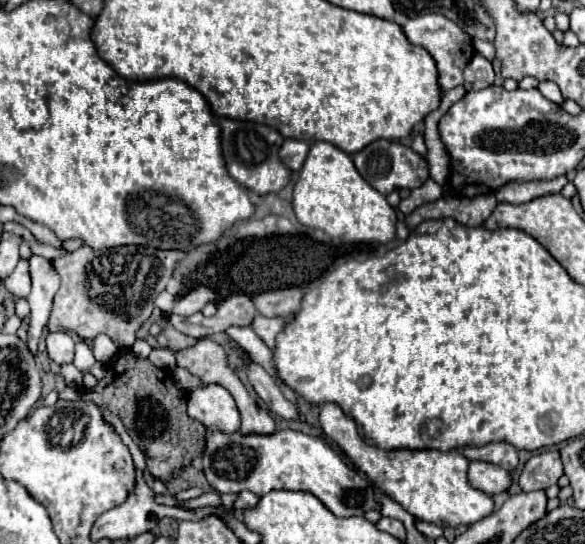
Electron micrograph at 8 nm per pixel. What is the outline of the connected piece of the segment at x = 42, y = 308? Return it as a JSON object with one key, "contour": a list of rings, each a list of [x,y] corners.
{"contour":[[[42,256],[30,258],[30,276],[32,276],[32,292],[26,298],[30,304],[30,326],[28,326],[28,350],[36,356],[38,338],[48,324],[48,316],[52,312],[52,298],[58,290],[58,274],[50,270],[50,260]]]}

